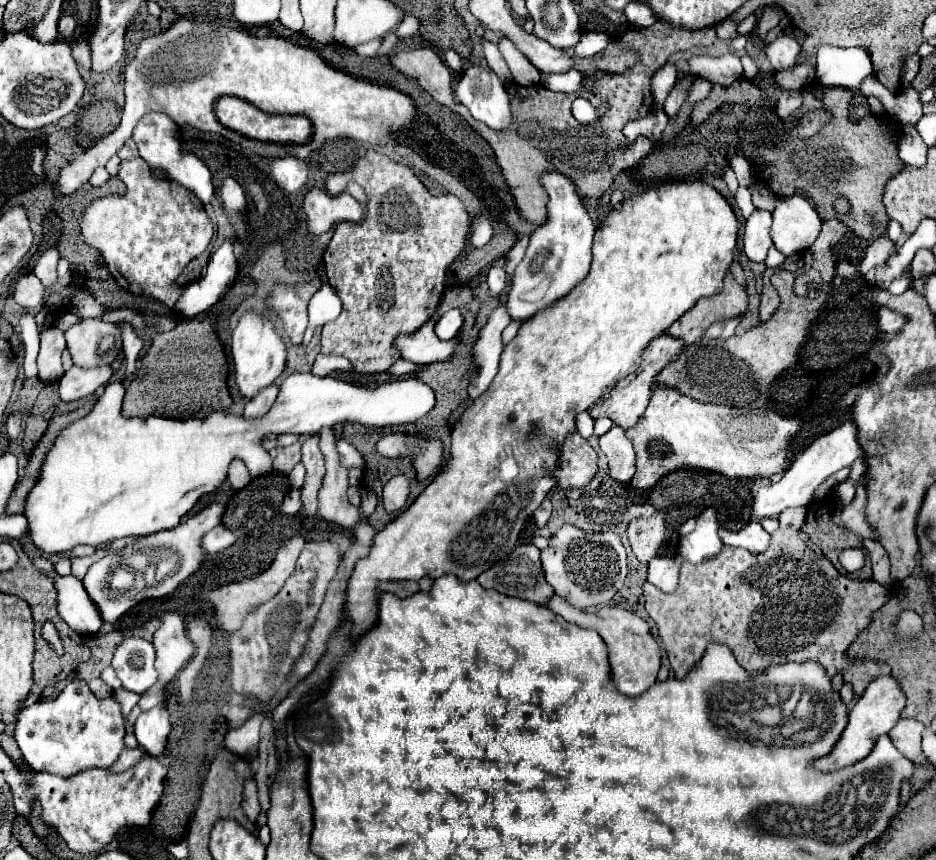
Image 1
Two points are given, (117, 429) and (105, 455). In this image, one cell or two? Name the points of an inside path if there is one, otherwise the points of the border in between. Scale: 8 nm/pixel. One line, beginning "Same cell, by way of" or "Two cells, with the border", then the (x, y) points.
Same cell, by way of (115, 442)

